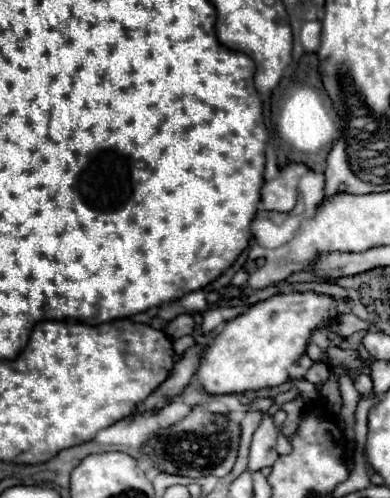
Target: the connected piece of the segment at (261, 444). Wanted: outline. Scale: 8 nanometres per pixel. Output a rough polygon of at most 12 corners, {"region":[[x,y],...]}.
{"region":[[270,413],[262,415],[250,445],[248,471],[276,463],[278,435]]}

